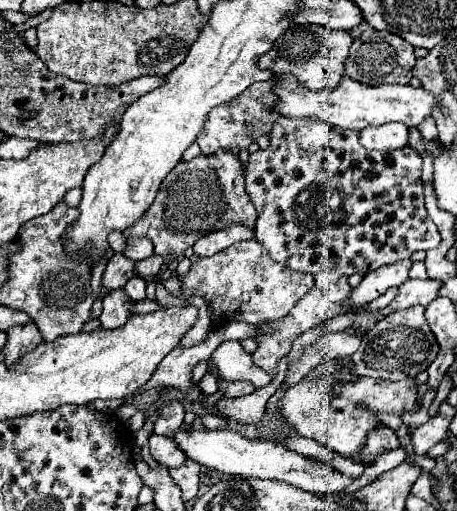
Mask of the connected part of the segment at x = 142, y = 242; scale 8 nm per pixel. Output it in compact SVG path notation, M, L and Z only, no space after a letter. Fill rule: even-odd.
M129 237L127 239L127 247L125 247L125 255L133 261L141 261L153 255L153 243L147 237Z

